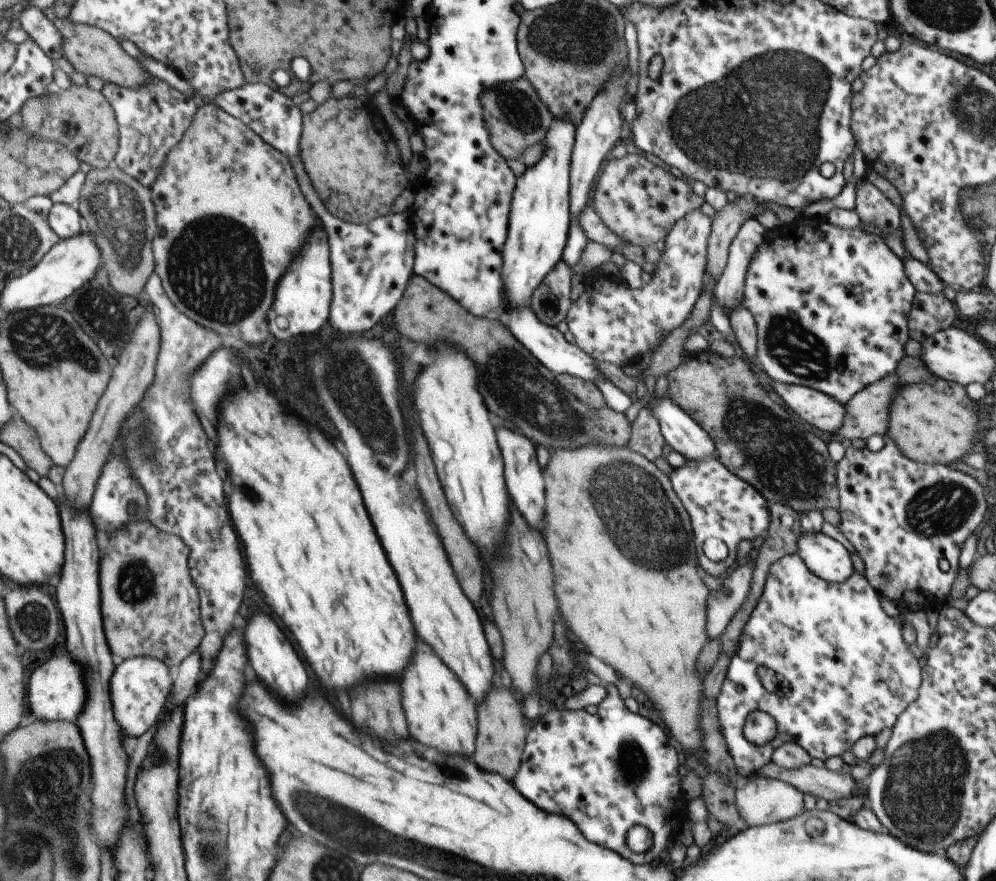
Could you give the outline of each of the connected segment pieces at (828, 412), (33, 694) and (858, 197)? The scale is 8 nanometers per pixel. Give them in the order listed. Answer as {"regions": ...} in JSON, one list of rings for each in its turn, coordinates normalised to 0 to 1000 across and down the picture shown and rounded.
{"regions":[[[[772,432],[778,447],[787,454],[790,463],[795,463],[804,477],[814,481],[816,486],[831,490],[835,496],[844,484],[848,464],[844,456],[814,439]]],[[[55,745],[41,758],[37,758],[29,772],[30,808],[39,817],[78,820],[89,797],[84,759],[71,745]]],[[[868,200],[863,201],[857,209],[858,216],[858,237],[856,237],[860,245],[863,247],[863,252],[874,253],[880,261],[879,266],[885,268],[885,270],[894,270],[894,267],[899,260],[903,260],[903,236],[897,233],[893,226],[872,205]]]]}

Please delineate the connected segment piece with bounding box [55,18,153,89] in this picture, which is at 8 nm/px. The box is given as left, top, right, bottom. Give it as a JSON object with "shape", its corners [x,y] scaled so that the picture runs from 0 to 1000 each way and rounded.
{"shape":[[[57,20],[55,30],[61,35],[64,43],[63,59],[68,70],[75,77],[76,82],[92,84],[105,93],[120,95],[122,99],[137,101],[145,99],[150,90],[154,87],[144,79],[142,73],[136,65],[130,64],[121,47],[109,39],[106,34],[95,28],[79,27],[69,22]]]}

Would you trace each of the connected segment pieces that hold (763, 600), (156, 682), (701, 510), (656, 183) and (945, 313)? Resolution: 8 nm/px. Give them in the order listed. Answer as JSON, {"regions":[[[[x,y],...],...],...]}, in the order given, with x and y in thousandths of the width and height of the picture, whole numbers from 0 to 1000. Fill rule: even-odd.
{"regions":[[[[800,627],[795,630],[788,630],[779,636],[772,642],[771,650],[769,652],[765,673],[756,689],[750,706],[746,709],[744,720],[741,724],[741,732],[739,739],[734,743],[732,754],[730,755],[726,774],[724,775],[721,789],[719,790],[719,809],[721,821],[723,824],[723,832],[726,834],[730,851],[736,862],[740,879],[744,881],[744,886],[753,883],[758,876],[762,875],[764,871],[771,867],[774,863],[775,854],[783,848],[786,843],[798,843],[803,846],[804,849],[811,854],[811,857],[820,863],[827,864],[835,859],[842,859],[842,856],[846,851],[853,851],[858,840],[862,840],[864,835],[876,835],[881,833],[885,826],[895,826],[899,815],[903,815],[905,808],[913,801],[921,792],[921,779],[923,779],[923,772],[927,772],[927,767],[923,767],[923,756],[921,756],[921,749],[919,745],[913,742],[909,729],[907,729],[906,720],[904,716],[904,708],[902,704],[893,701],[887,692],[885,692],[885,686],[883,686],[883,677],[881,672],[877,670],[876,664],[871,662],[871,658],[860,649],[855,649],[851,657],[848,657],[846,662],[833,662],[827,659],[824,655],[817,652],[803,635]],[[760,756],[768,756],[768,758],[774,758],[776,766],[784,765],[784,770],[790,770],[792,774],[792,790],[788,788],[772,788],[760,772]],[[754,807],[766,807],[773,810],[779,820],[779,832],[776,840],[770,842],[766,847],[758,847],[754,844],[745,834],[745,824],[747,822],[747,815],[750,809]]],[[[150,745],[134,746],[116,756],[110,775],[113,806],[123,831],[131,835],[144,835],[156,825],[163,813],[170,788],[174,783],[174,770],[168,751]]],[[[720,520],[703,523],[689,521],[686,530],[676,532],[672,538],[679,562],[694,588],[697,616],[699,617],[700,640],[712,654],[724,654],[738,638],[738,620],[742,613],[753,613],[764,608],[771,602],[770,574],[759,555],[743,541],[736,538]],[[709,611],[720,611],[730,621],[730,632],[722,638],[715,638],[706,630],[704,619]]],[[[640,174],[609,182],[593,218],[593,236],[609,261],[624,275],[644,281],[656,280],[660,272],[667,272],[682,250],[702,237],[705,230],[706,225],[694,218],[685,202],[674,200],[674,194],[654,186]]],[[[920,330],[919,341],[912,360],[912,377],[915,386],[926,389],[932,381],[955,370],[959,363],[957,345],[947,333]]]]}

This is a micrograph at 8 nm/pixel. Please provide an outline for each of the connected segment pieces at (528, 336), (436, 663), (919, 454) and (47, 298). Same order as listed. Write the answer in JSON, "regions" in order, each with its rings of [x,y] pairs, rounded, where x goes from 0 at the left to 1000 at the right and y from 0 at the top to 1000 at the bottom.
{"regions":[[[[533,346],[526,351],[508,352],[506,361],[507,363],[504,367],[510,376],[530,396],[535,405],[538,405],[554,423],[568,425],[593,434],[601,429],[606,430],[597,418],[597,409],[578,392],[573,392],[567,387],[565,380],[557,371],[543,365],[538,360],[538,355],[534,353]]],[[[423,726],[423,736],[419,736],[419,749],[411,754],[411,763],[407,763],[407,772],[403,772],[403,785],[407,785],[407,813],[411,813],[411,833],[443,856],[475,856],[475,838],[477,838],[477,810],[475,810],[475,795],[466,776],[435,742],[435,738]]],[[[937,430],[937,434],[906,435],[893,463],[889,493],[910,519],[926,526],[951,527],[967,518],[979,499],[979,472],[973,468],[973,452],[967,437]]],[[[91,262],[81,263],[73,270],[61,271],[35,304],[9,320],[9,325],[1,334],[1,343],[9,354],[31,352],[43,345],[61,345],[81,325],[91,320],[103,302],[104,291],[101,280]]]]}

